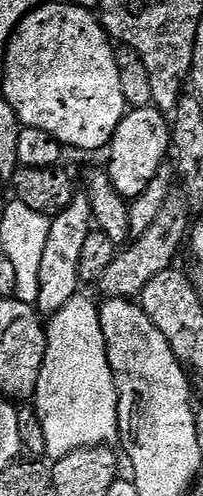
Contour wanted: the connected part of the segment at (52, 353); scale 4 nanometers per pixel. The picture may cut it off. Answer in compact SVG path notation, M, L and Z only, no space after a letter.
M75 294L70 304L62 308L62 312L51 315L46 326L48 347L46 360L42 364L42 376L38 376L34 405L37 416L42 420L42 432L46 432L47 457L52 460L66 456L83 446L115 443L120 436L118 392L106 352L106 340L102 336L100 311L97 303L92 303L86 294Z

